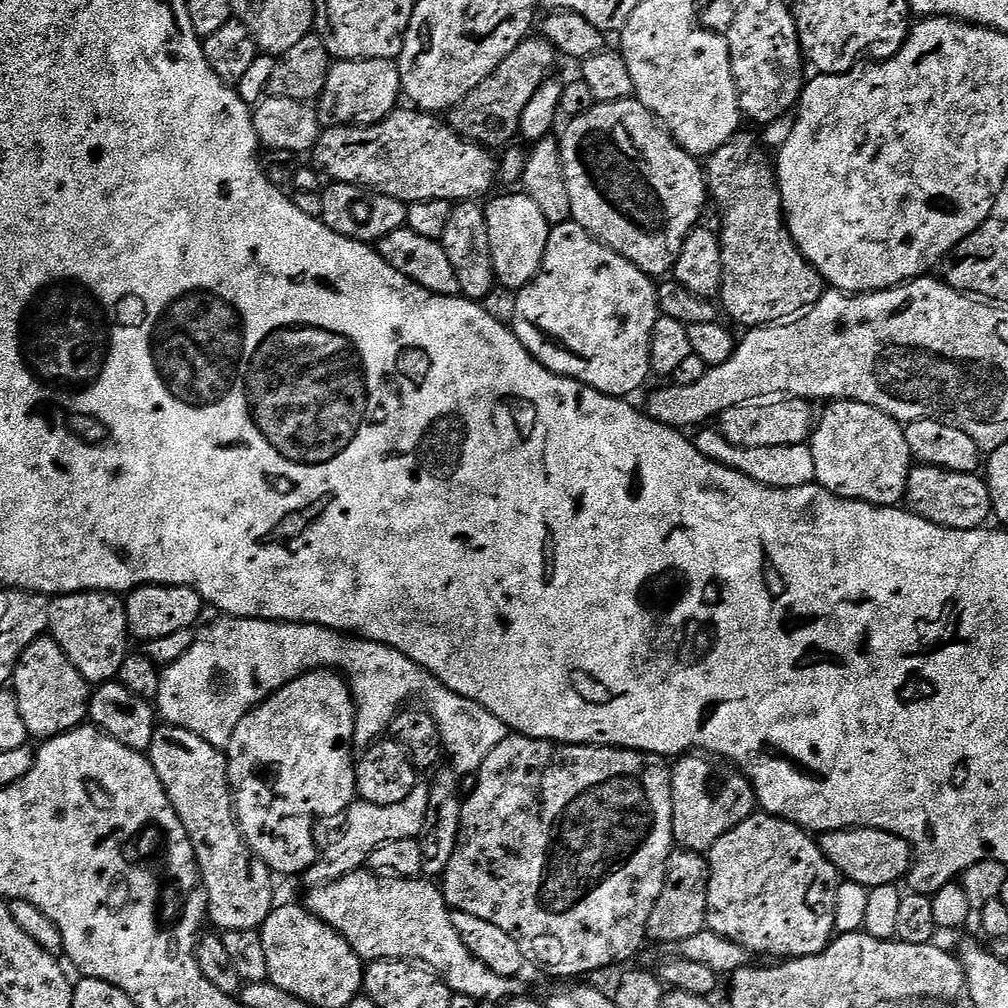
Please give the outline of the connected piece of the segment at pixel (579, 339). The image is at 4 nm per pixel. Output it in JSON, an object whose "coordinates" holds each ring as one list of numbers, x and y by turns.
{"coordinates":[[569,222,567,224,555,225,549,231,548,241,546,242,546,254,540,267,540,273,525,288,519,289,516,298,516,313,510,327,516,333,518,342,522,342,522,346,526,346,528,353,543,368,549,368,551,372,556,372,559,376,569,376,570,379,582,382,586,386,590,386,607,396,628,398,631,397,631,392,638,391,647,382,648,376,651,377,653,375,653,370,650,366,650,338,654,334,654,322,660,319,661,315,658,288,654,283,653,277,647,276,642,270,638,270,638,266,634,266,614,250,604,247,581,224]]}

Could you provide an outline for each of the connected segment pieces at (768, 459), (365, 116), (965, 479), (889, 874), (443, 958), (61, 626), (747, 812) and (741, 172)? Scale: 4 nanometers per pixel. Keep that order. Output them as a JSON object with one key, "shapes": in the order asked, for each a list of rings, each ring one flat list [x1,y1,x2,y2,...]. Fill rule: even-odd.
{"shapes":[[[704,426,695,433,694,443,706,458,718,462,727,468,746,474,746,478,754,478,754,482,762,482,771,488,797,488,813,483,814,454,807,443,794,446,766,446,765,448,743,448,734,446,719,430,712,426]],[[338,60,333,63,326,78,326,86,318,101,318,115,324,128,343,128,345,124,377,124,390,113,397,111,396,104,402,100,400,70,390,60]],[[920,464,909,472,903,503,907,511,918,518,950,530,983,528,994,516,988,481,983,475,935,468,929,464]],[[843,828,837,832,825,832,818,843,822,854,844,880,867,889,899,885,907,877,914,859,912,848,901,836,877,828]],[[361,870,358,872,351,872,346,874,342,878,338,878,334,882,329,884,318,884,307,889,308,901,306,901,306,907,308,911,313,912,318,919,324,924,329,924,335,932,339,932,342,938,346,938,346,942,356,951,357,956,360,957,361,961,371,962,374,960,411,960,413,962,419,962,423,967,432,969,449,988,452,989,453,993,457,996,469,996,472,1000,477,1002,483,1002,483,1000,489,1000,490,1003,499,1005,505,1000,511,1000,519,997,520,992,524,988,523,979,513,978,510,976,503,976,502,974,494,974,494,970,490,970,484,963,478,958,474,958,474,954,470,954,470,950,462,938,458,938,458,932,454,930,454,924,452,922,452,912,449,909,448,903,444,900,443,891,439,887,436,888,435,883,429,882,424,878,417,878,414,880,395,880,389,876,377,876,375,872,371,870]],[[75,592,65,596,57,596,49,603,50,622,48,627,52,639,62,646,66,658,74,662,74,670,86,678,89,685,107,684,115,681,122,670,122,662,130,655,128,640,130,633,128,630,128,609,125,601,114,592]],[[685,754,672,769,672,838,685,852,711,852,714,842,757,811,756,791,734,764,708,754]],[[741,130,737,132,736,136,734,138,730,138,728,142,724,146,718,149,717,152,713,152,711,156,707,157,706,160,706,179,708,182,708,190,711,196,711,199,714,201,716,200,716,204,718,207,720,207,720,228,718,227,718,235,720,237,720,249,722,250,722,286,720,287,719,293,718,293,718,300,719,303,722,305,724,303,724,308,726,311,728,311,728,316,730,319,733,320,736,324,741,324,741,329,747,330,749,328,767,328,769,324,778,324,781,322,787,322,793,318,799,317,801,314,808,311,809,308,812,308,815,304,817,304,822,297,824,297,825,291,826,291,826,281,823,276,821,276,818,269,811,264,810,261,807,260,802,253,798,250,798,246,794,242,794,238,790,234,790,230,788,229,788,221,784,219,784,207,782,206,782,198,780,197,780,186,776,183,776,169,774,167,773,161,770,159,768,161,768,156,764,152,760,152,760,144,758,141,755,140,754,137,751,136,750,133,747,132,747,130]]]}

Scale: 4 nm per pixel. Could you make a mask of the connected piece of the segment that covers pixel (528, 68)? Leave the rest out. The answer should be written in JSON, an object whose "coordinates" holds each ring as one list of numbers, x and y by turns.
{"coordinates":[[543,38,523,40,514,54,510,54,510,58,506,58,506,62,502,62,490,78,486,78,486,82,478,82,478,86,474,86,474,90,470,90,470,94,466,94,466,98,462,98,462,102,447,113,447,124,472,144,481,144,489,150,503,149,508,146,503,144,517,139,522,110,526,110,530,98,538,94,538,86,545,84,555,73,552,71,556,68,556,59,556,47,550,41]]}

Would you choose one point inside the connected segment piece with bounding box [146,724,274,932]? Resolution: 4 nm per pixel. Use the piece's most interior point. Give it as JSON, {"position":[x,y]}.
{"position":[238,885]}

